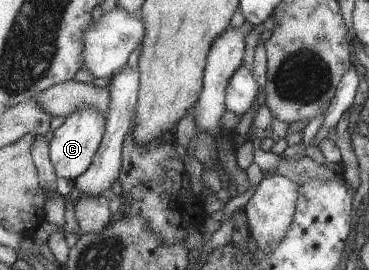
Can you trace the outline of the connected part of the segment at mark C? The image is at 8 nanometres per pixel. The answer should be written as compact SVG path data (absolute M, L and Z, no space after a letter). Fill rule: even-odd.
M93 107L77 109L65 117L61 126L54 130L48 142L48 153L57 178L72 183L77 177L88 170L104 136L106 118Z

